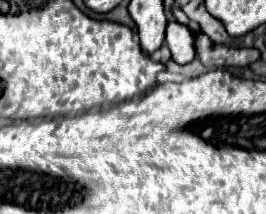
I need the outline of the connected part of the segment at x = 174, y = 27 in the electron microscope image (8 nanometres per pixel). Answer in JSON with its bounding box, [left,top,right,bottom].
[166,21,196,65]

